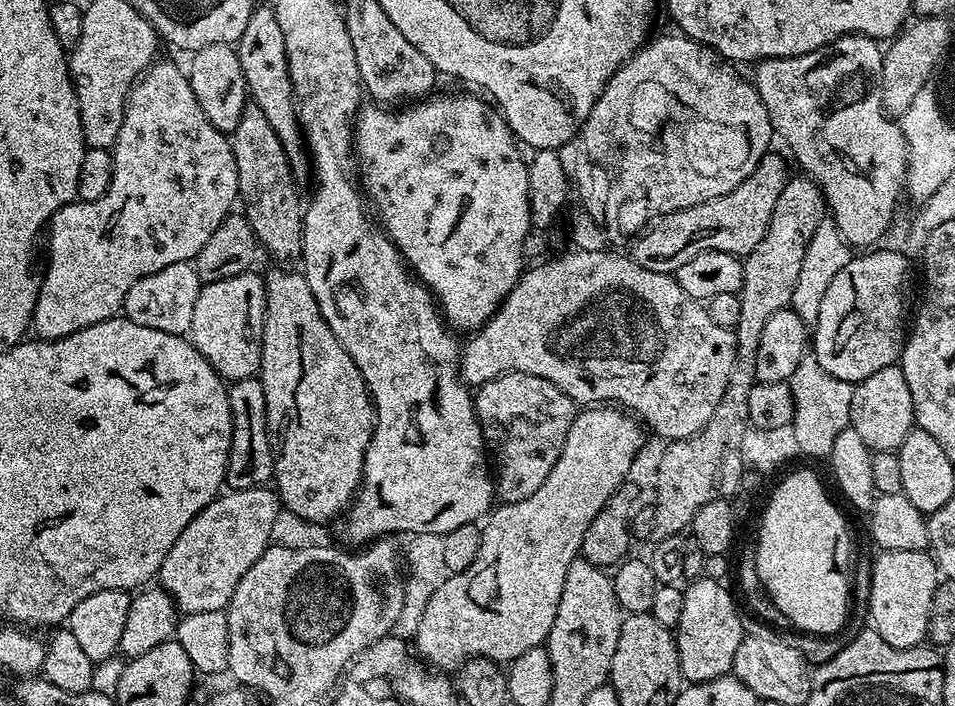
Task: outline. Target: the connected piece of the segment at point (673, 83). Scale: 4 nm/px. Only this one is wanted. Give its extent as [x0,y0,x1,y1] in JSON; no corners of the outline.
[574,34,774,241]

